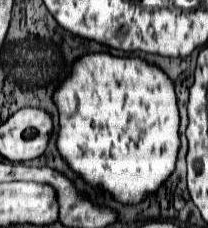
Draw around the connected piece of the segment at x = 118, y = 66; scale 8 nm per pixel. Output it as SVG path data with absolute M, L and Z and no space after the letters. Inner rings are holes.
M86 53L78 57L72 67L70 75L54 89L52 101L58 109L58 135L56 135L56 149L60 157L66 161L66 165L84 179L84 183L92 189L100 189L102 193L110 193L118 203L122 205L138 205L142 203L148 195L156 193L176 171L176 161L178 161L178 151L180 151L180 111L178 111L178 97L174 91L174 81L158 67L148 63L142 57L114 57L110 53Z

